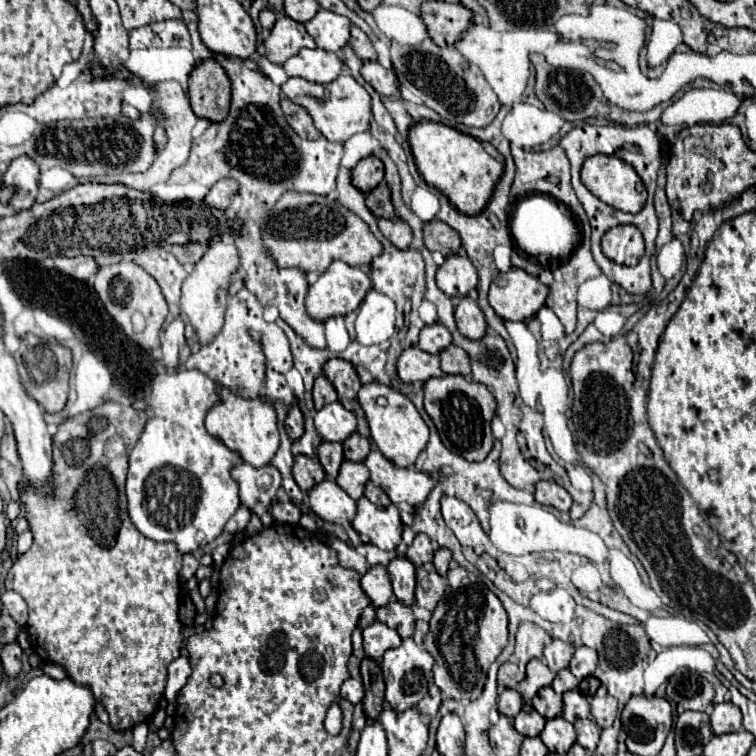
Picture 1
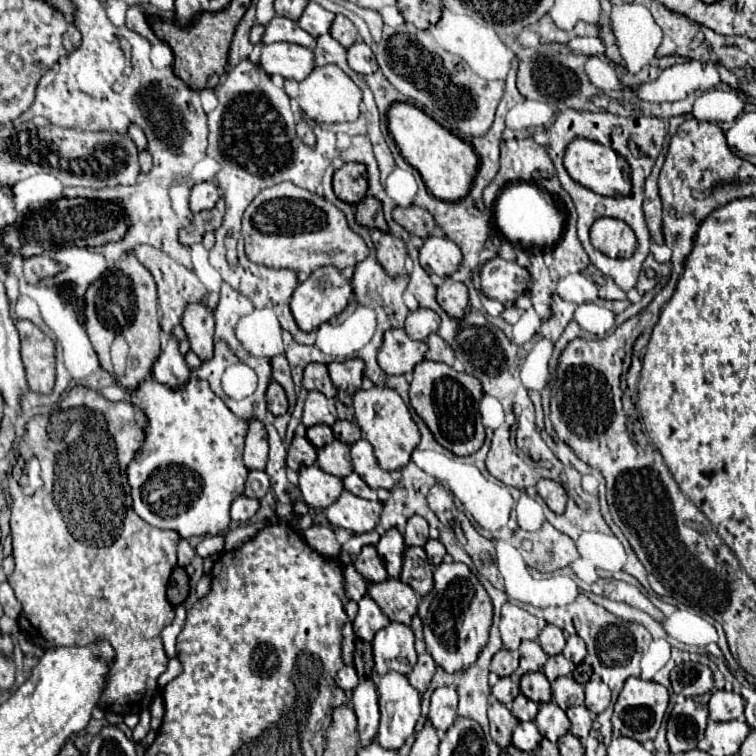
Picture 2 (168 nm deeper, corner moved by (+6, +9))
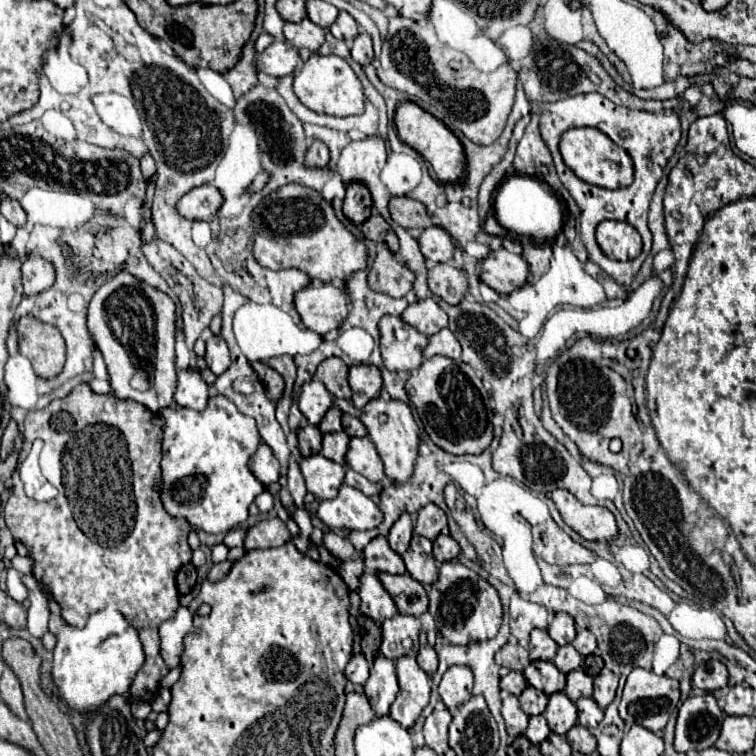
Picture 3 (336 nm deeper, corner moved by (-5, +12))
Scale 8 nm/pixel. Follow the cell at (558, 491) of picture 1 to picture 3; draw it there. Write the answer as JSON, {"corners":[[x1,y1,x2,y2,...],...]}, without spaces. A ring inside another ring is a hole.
{"corners":[[564,488,552,492,552,500,560,510,564,522,588,540,610,540,616,536,614,514,600,506,586,506]]}

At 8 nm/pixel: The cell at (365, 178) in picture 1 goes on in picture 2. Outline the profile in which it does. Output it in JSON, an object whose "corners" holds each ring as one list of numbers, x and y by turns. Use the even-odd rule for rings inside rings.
{"corners":[[345,163,333,175,333,189,341,201,345,201,349,205,361,203,361,199,365,197,365,191,367,191,365,167,361,167,361,163]]}

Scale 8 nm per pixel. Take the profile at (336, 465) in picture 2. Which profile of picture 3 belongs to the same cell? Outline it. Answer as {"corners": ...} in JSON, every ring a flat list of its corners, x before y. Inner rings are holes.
{"corners":[[334,432,334,434,324,434,322,440,322,450,320,454,346,466,346,452,348,452,348,444,350,444,350,436,346,432]]}

